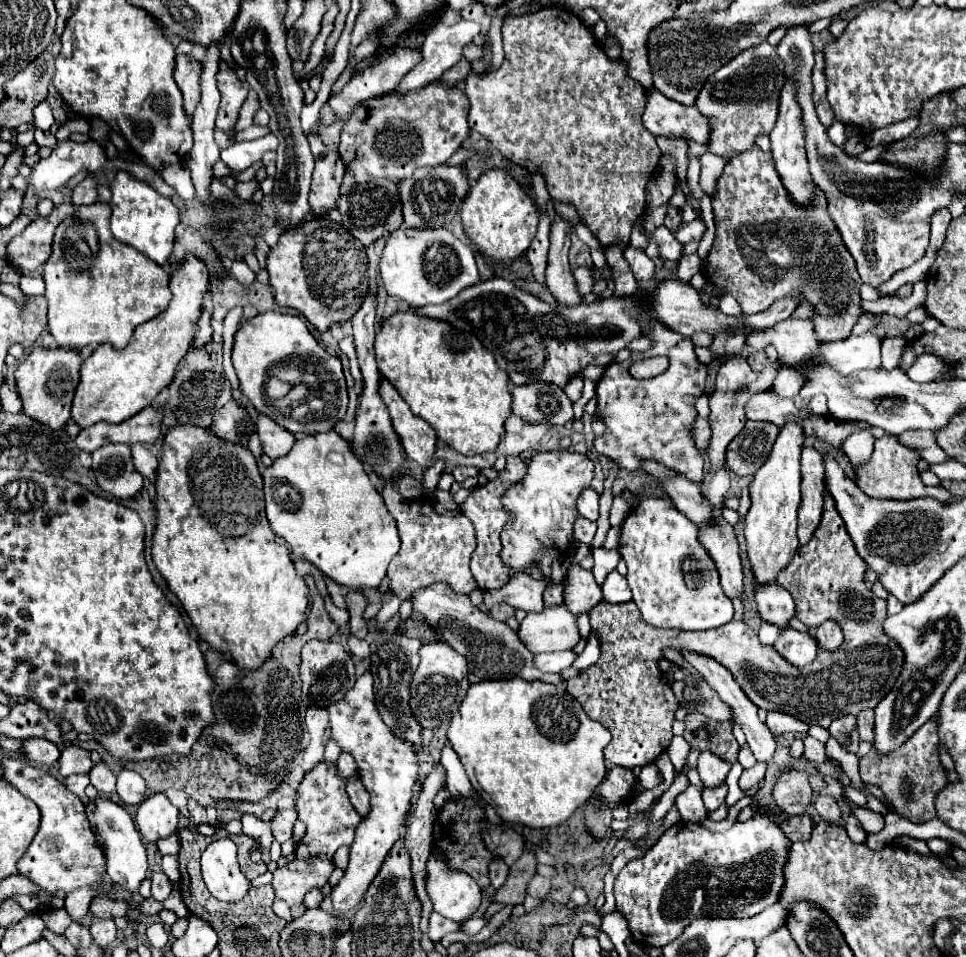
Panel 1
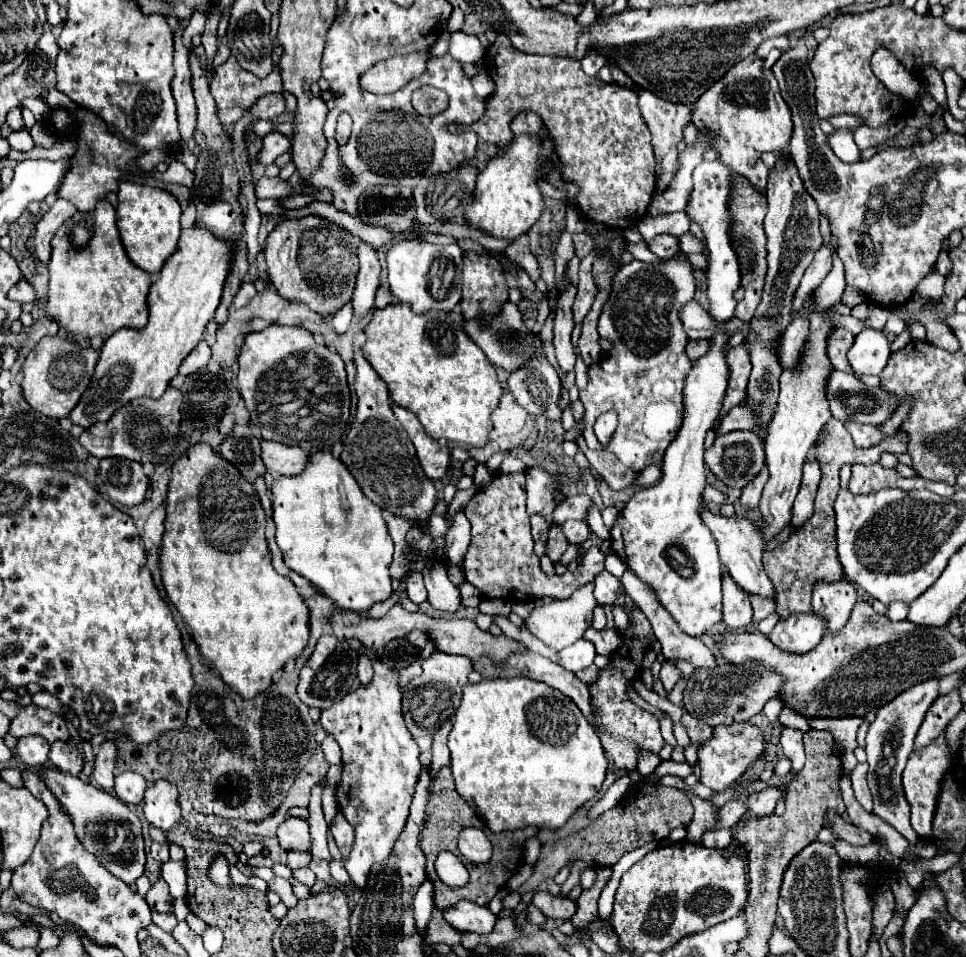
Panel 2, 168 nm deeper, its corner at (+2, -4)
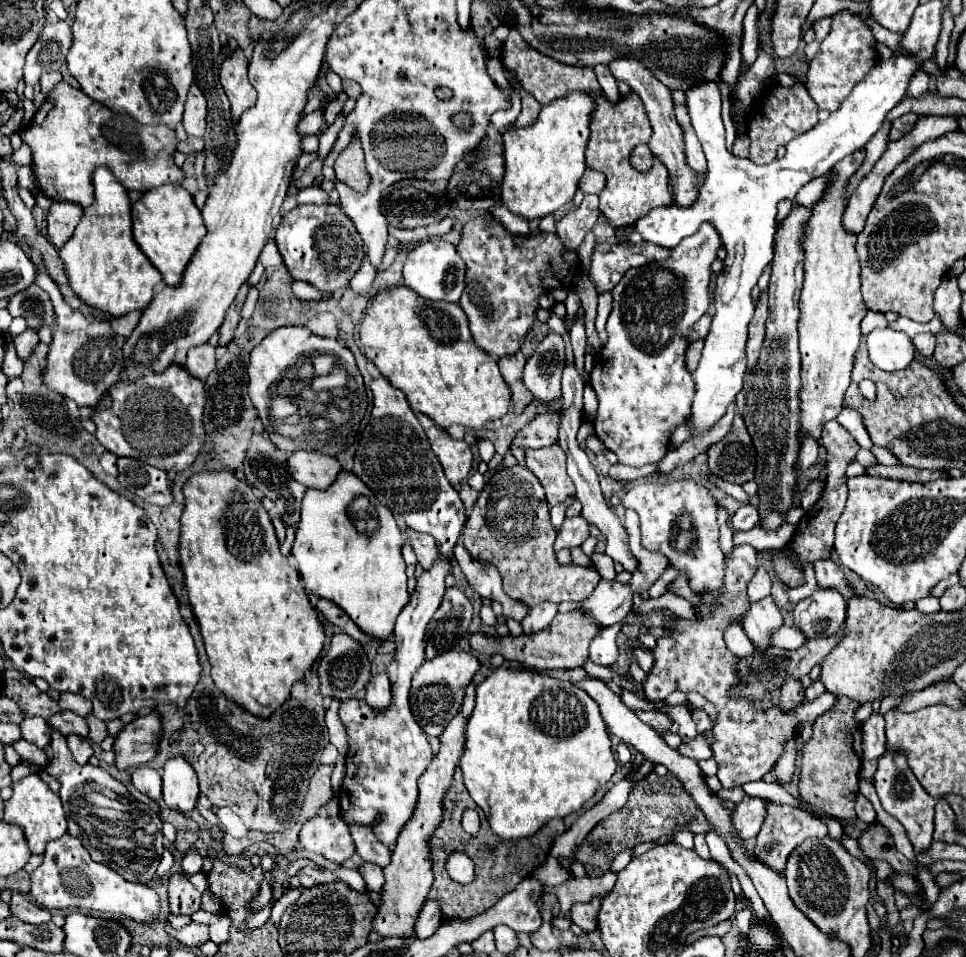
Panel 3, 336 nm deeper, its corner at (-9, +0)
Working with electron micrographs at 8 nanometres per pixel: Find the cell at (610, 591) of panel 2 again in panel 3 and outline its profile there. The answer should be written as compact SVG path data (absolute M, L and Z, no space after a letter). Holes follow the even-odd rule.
M592 554L592 562L598 570L598 574L604 580L616 580L616 570L614 570L614 560L606 554Z

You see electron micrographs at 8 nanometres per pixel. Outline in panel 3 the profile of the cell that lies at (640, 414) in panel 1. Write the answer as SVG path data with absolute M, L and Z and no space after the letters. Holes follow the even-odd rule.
M702 224L696 234L684 238L672 250L670 258L638 266L638 270L628 270L612 290L614 308L606 324L610 338L594 358L590 384L596 390L600 402L598 416L594 418L596 436L608 450L618 456L620 464L646 466L660 462L666 454L672 432L690 418L694 380L686 368L688 332L710 306L710 264L716 260L718 248L718 232L710 224Z

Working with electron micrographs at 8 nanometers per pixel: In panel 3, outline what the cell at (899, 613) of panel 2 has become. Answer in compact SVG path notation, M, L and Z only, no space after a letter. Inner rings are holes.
M930 596L930 598L922 598L916 602L916 610L918 612L924 612L924 614L932 614L932 612L938 612L940 610L940 602L938 598Z

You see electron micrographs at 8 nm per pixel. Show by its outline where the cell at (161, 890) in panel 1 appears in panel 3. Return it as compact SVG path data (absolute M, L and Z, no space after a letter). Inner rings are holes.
M182 874L168 878L168 902L172 914L194 914L200 908L200 892Z

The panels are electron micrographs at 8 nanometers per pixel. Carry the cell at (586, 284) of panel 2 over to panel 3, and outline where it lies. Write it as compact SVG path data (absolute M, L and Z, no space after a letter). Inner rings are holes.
M576 316L574 324L570 326L572 346L574 346L574 362L580 374L584 374L584 348L586 348L586 328L584 328L584 316Z

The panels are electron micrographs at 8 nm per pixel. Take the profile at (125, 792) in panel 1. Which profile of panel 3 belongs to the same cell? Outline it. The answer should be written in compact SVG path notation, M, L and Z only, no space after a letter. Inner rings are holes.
M148 764L136 768L132 772L132 784L142 792L146 794L148 798L152 800L160 800L162 792L160 792L160 786L162 786L162 780L160 780L160 772L156 772L154 768L150 768Z

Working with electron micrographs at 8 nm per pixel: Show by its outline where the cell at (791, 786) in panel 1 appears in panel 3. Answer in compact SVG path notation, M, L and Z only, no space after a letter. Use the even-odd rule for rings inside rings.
M744 796L744 800L734 808L732 824L742 836L742 840L748 840L750 836L758 834L762 818L766 818L766 800Z

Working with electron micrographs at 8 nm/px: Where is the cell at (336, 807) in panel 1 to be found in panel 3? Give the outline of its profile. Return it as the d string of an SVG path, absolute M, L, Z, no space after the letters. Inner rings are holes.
M350 824L350 834L354 838L354 846L356 846L356 854L370 864L376 866L388 866L390 864L390 848L386 848L382 842L378 842L372 834L370 826L358 826L358 824Z

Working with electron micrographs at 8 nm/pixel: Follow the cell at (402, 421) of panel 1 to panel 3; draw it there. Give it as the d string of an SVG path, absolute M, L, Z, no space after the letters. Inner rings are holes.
M418 414L418 420L438 456L444 474L450 482L462 482L472 468L472 452L464 440L454 440L446 430L438 428L426 414Z

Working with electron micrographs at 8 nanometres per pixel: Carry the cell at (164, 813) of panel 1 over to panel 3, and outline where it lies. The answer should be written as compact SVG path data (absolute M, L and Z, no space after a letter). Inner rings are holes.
M172 758L162 768L162 798L168 808L182 814L196 808L198 778L184 758Z

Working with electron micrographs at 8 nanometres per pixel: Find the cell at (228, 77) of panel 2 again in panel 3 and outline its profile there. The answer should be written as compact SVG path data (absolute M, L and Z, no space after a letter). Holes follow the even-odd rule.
M236 48L220 66L220 82L230 98L234 122L238 122L238 118L256 102L256 90L248 80L248 64L250 60L244 50Z

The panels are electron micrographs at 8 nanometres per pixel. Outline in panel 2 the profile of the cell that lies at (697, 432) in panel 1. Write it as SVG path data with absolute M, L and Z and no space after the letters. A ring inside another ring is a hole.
M735 430L717 436L715 444L705 450L705 466L729 488L745 488L763 468L763 438L755 432Z

